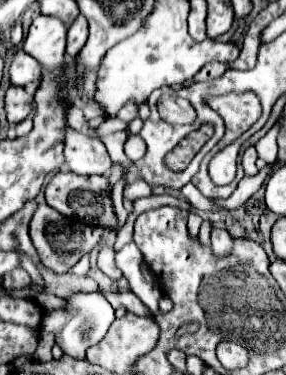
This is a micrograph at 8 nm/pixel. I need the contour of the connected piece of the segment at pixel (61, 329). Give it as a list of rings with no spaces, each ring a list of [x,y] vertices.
[[[91,292],[91,294],[73,294],[69,298],[67,308],[63,310],[51,310],[45,312],[45,322],[41,324],[43,332],[53,332],[55,334],[55,342],[61,346],[61,350],[69,356],[75,358],[85,358],[85,350],[93,344],[97,344],[103,334],[107,332],[107,328],[113,322],[113,308],[111,304],[103,298],[103,294],[99,292]]]

